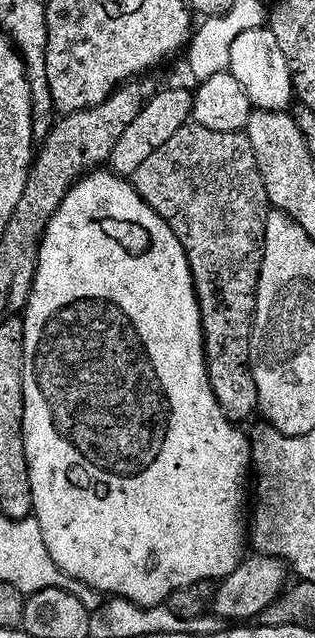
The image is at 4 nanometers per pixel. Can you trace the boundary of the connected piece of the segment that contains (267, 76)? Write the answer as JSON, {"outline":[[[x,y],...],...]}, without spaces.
{"outline":[[[260,26],[239,36],[231,49],[229,66],[258,108],[281,113],[295,99],[295,71],[282,40],[273,30]]]}

